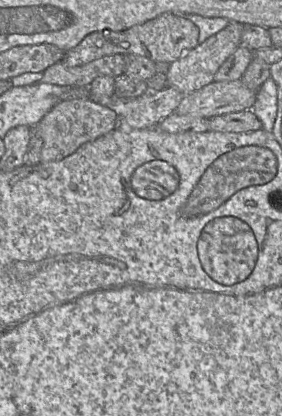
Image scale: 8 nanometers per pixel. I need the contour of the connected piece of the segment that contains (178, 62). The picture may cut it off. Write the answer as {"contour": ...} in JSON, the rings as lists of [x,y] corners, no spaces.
{"contour":[[[229,22],[224,29],[170,63],[166,73],[168,86],[172,86],[187,95],[213,82],[219,67],[240,46],[244,26],[239,22]]]}

